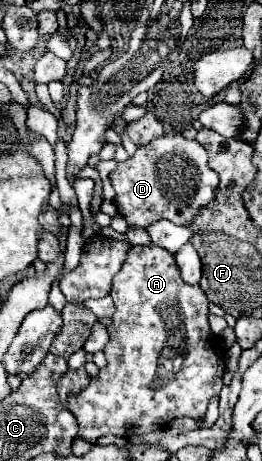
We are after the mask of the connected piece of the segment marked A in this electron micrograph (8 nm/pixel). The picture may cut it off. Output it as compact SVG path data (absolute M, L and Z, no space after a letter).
M130 247L120 273L112 281L110 297L114 299L116 313L108 325L110 341L106 345L106 369L100 369L96 379L78 395L70 397L70 411L76 415L80 431L78 437L96 441L102 435L134 437L150 433L158 427L166 427L180 417L202 419L212 397L224 387L222 375L226 369L226 353L220 337L210 331L208 325L208 299L200 285L186 285L178 273L172 253L166 249Z

